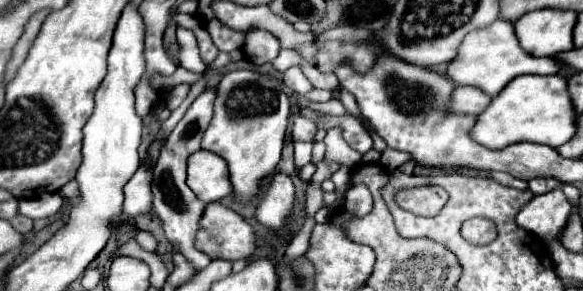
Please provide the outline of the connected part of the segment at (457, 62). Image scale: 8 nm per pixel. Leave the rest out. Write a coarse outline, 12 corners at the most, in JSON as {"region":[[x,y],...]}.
{"region":[[514,23],[468,33],[446,75],[498,95],[520,75],[556,75],[526,53]]}

